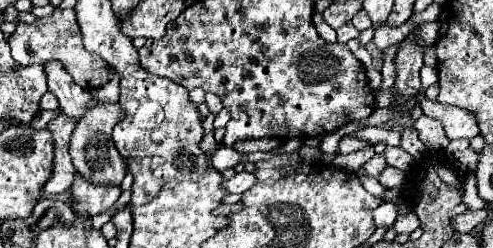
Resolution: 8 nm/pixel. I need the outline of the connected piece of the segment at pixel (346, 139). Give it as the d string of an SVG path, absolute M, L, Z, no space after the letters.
M343 136L343 138L339 140L339 154L357 152L357 150L367 148L367 146L371 146L371 144L369 144L369 142L365 142L365 140L359 140L357 136Z

